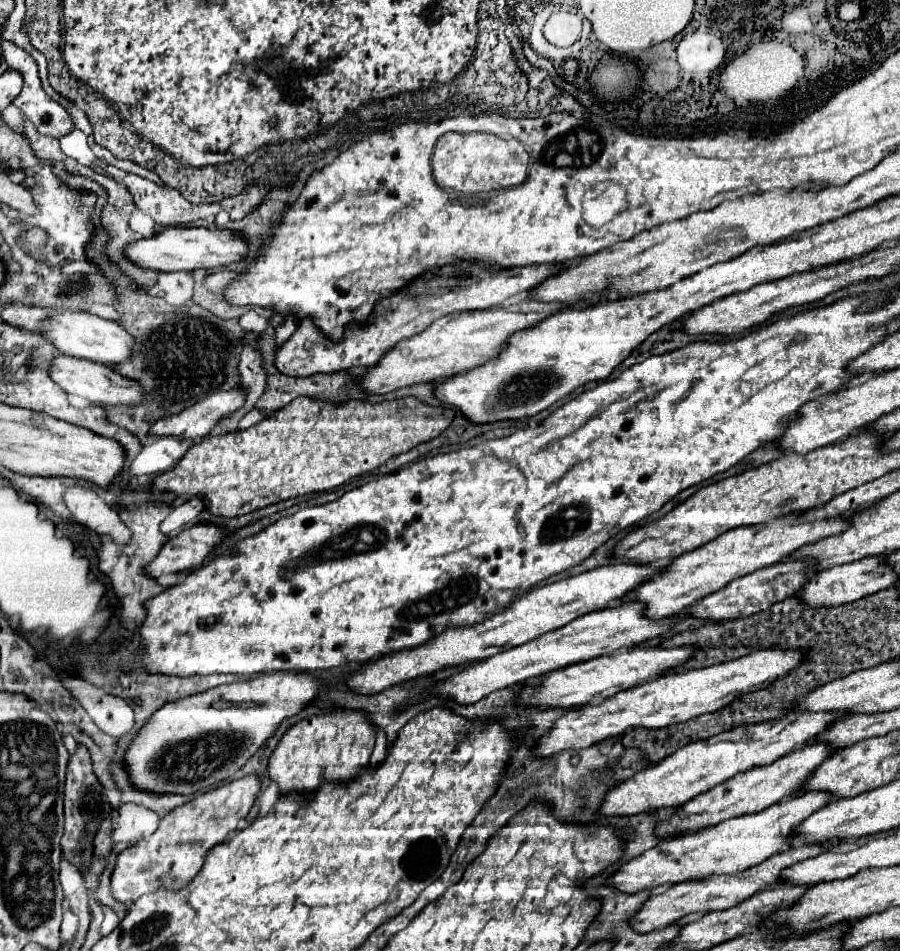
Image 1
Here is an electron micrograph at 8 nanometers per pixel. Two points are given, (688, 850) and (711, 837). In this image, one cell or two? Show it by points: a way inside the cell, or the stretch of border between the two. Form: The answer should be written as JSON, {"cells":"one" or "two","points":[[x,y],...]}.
{"cells":"one","points":[[688,849]]}

